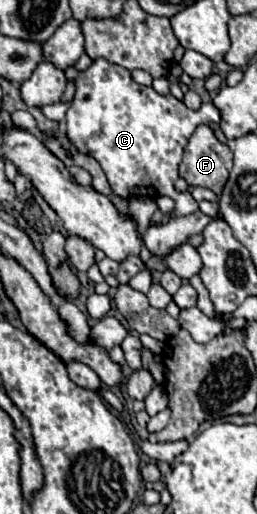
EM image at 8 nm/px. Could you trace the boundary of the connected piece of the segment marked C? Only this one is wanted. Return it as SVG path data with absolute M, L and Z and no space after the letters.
M98 58L92 62L90 68L86 68L84 72L78 72L78 76L74 78L74 84L76 84L76 94L66 112L66 136L78 148L78 152L90 154L98 160L104 174L108 176L112 190L122 198L130 198L132 190L134 190L134 196L166 194L174 200L176 206L173 214L178 218L196 212L198 202L190 194L176 192L174 180L178 178L178 166L182 162L182 152L188 138L192 136L198 124L206 124L206 120L202 118L202 108L198 112L188 110L184 102L176 100L172 94L160 96L154 88L136 84L126 68L112 64L106 58Z

